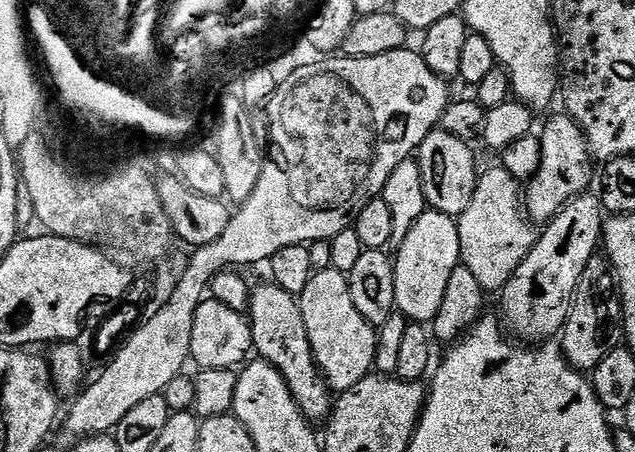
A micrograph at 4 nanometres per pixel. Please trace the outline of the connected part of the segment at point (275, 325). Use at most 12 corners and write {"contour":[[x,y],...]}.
{"contour":[[251,290],[254,352],[312,423],[332,390],[313,359],[296,294]]}

